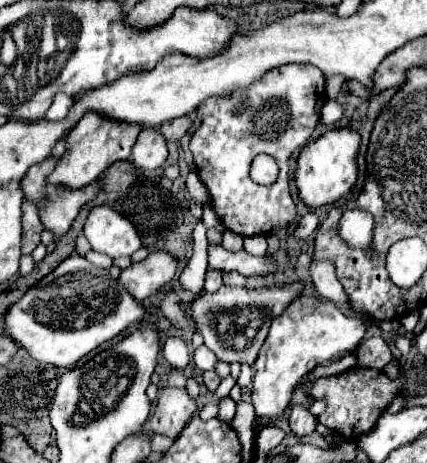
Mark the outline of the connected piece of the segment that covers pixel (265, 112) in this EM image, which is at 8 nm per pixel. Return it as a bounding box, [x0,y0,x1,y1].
[190,63,326,237]

